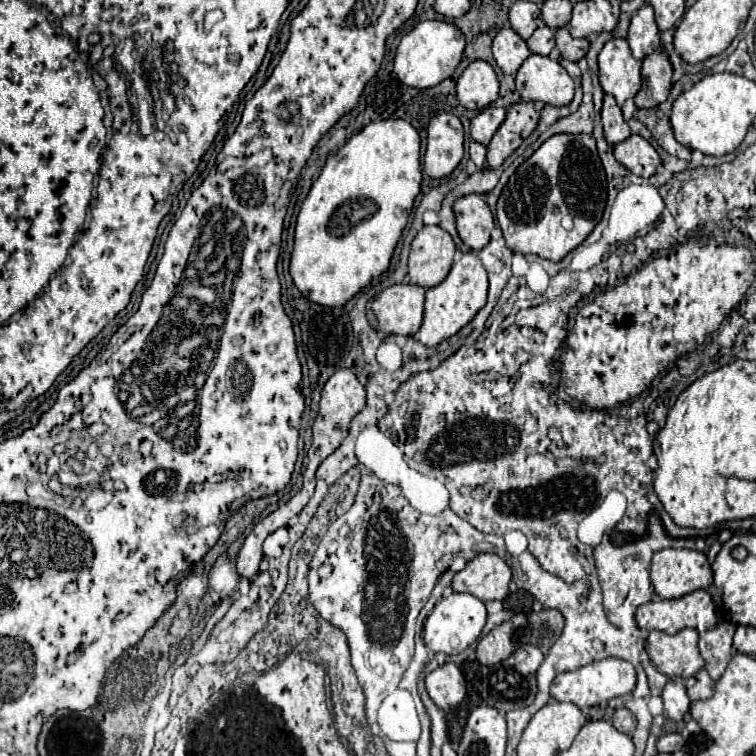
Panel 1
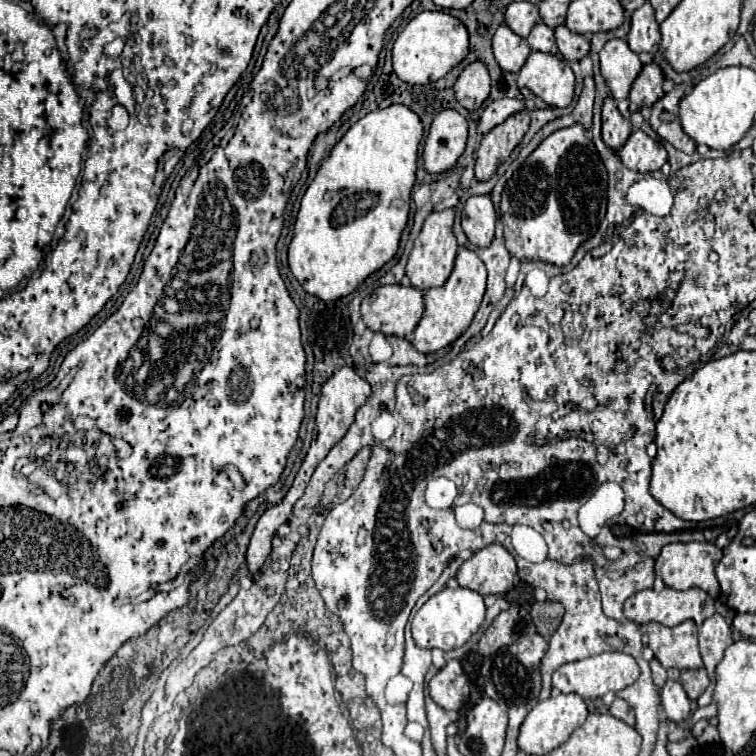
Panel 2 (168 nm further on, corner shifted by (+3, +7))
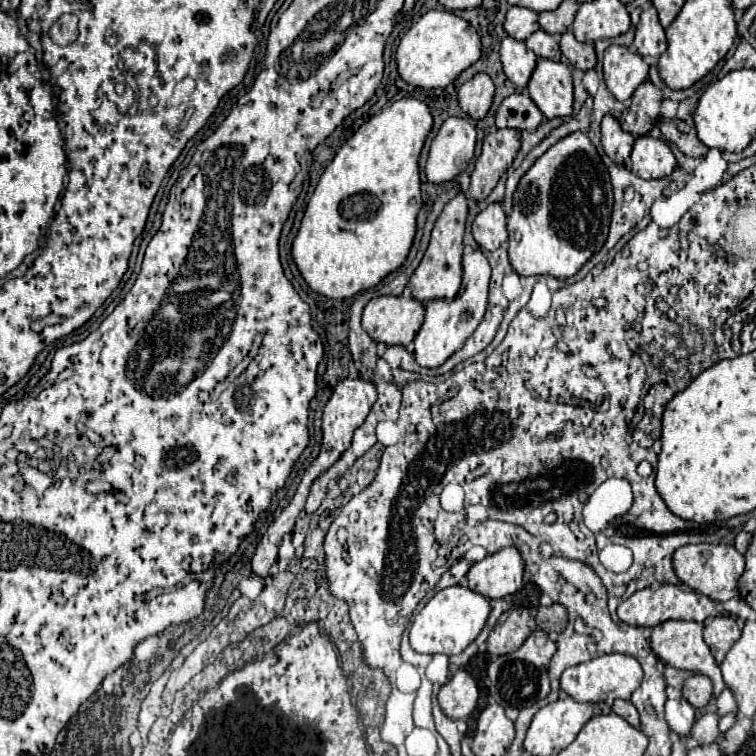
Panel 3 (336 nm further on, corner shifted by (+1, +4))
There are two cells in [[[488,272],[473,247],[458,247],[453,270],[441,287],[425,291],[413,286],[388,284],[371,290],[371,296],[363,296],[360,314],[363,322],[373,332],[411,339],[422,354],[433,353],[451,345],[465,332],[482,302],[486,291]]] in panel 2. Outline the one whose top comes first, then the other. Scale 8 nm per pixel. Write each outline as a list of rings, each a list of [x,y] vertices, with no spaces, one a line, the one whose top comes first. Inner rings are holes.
[[[458,247],[453,270],[441,287],[428,288],[424,291],[423,317],[410,339],[413,346],[422,354],[433,353],[451,345],[465,332],[482,302],[486,291],[488,272],[481,258],[473,247]]]
[[[388,284],[371,290],[369,293],[371,296],[366,298],[365,295],[360,301],[360,314],[368,328],[374,333],[382,332],[387,335],[409,338],[423,317],[424,291],[413,286]]]

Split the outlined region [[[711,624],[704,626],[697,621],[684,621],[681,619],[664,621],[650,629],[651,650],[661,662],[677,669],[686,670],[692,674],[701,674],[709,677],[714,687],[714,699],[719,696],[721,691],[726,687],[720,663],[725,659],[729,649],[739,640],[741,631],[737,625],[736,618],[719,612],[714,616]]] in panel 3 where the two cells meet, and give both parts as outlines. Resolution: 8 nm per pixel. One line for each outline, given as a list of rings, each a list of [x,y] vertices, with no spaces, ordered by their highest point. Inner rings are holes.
[[[719,612],[711,624],[704,626],[704,641],[709,645],[718,664],[723,662],[732,645],[739,640],[741,631],[736,618]]]
[[[681,619],[664,621],[650,629],[651,650],[661,662],[677,669],[686,670],[692,674],[701,674],[709,677],[714,687],[714,699],[719,696],[721,691],[726,687],[720,664],[717,663],[711,648],[704,641],[704,624],[697,621],[684,621]]]

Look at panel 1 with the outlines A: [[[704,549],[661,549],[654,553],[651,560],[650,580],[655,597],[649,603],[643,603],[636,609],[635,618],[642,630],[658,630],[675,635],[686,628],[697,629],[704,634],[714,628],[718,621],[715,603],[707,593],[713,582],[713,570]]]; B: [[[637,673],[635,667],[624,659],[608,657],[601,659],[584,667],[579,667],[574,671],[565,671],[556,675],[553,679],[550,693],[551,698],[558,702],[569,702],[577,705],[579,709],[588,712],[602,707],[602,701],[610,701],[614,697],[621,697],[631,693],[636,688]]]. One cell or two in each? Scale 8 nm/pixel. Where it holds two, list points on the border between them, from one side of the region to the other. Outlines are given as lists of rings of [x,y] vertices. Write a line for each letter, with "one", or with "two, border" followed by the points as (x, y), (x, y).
A: two, border (706, 590), (694, 590), (675, 598), (655, 597)
B: one

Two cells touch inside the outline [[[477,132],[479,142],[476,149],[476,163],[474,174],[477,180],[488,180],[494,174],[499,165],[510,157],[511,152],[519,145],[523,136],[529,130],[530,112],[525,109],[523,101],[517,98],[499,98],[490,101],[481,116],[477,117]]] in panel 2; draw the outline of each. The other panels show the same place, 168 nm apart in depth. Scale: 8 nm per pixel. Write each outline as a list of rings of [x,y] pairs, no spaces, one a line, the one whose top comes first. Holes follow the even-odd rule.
[[[499,98],[498,100],[490,101],[481,116],[477,117],[477,132],[479,137],[487,134],[492,128],[505,122],[509,116],[525,109],[523,101],[517,98]]]
[[[523,109],[509,116],[505,122],[480,136],[476,149],[474,174],[477,180],[488,180],[499,165],[510,157],[529,130],[530,112]]]

